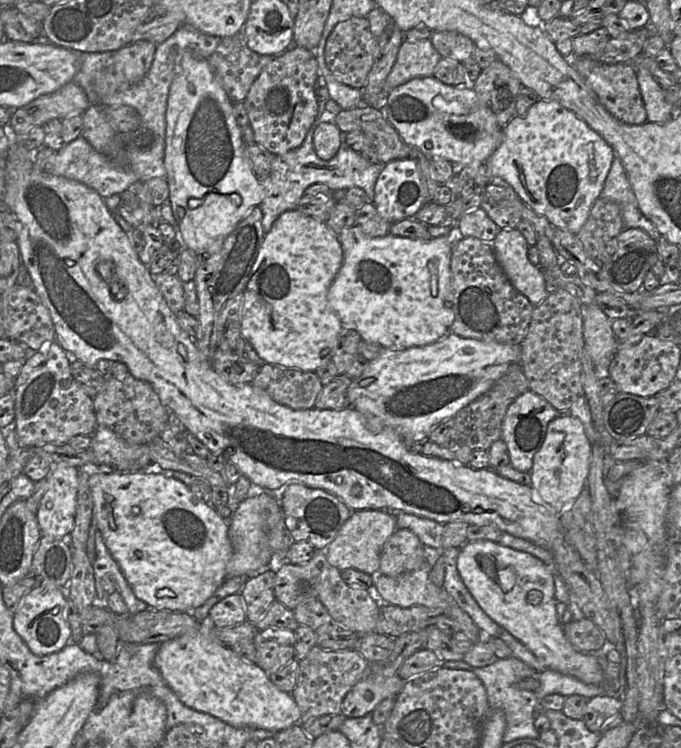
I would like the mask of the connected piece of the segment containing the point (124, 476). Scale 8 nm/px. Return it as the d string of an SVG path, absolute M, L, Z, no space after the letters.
M115 471L92 474L89 486L93 496L93 514L106 546L135 596L145 602L150 610L192 612L225 582L233 554L229 520L221 518L214 508L197 499L187 485L164 473Z

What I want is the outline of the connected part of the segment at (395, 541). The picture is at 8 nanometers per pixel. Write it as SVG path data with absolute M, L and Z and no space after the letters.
M396 529L386 541L379 562L378 573L396 577L425 564L424 545L409 529Z

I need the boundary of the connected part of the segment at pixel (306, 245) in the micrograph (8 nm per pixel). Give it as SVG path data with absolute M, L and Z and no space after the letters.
M297 209L287 210L282 213L273 223L270 231L265 233L263 243L250 273L250 279L243 291L241 305L241 336L246 342L251 344L264 363L279 365L286 368L295 368L306 372L315 372L328 361L332 361L343 326L338 316L329 307L327 294L333 279L342 265L342 261L343 251L337 235L330 230L325 222L317 221Z

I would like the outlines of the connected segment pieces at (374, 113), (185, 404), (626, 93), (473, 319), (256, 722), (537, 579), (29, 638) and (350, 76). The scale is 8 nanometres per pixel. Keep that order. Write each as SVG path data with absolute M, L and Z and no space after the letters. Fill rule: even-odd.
M363 103L357 108L339 112L335 124L342 133L362 132L370 140L381 164L408 158L416 148L403 142L382 111Z
M19 145L11 146L6 155L5 165L5 191L2 206L12 212L17 220L22 224L22 230L18 235L20 256L31 277L32 285L44 305L50 312L55 328L55 340L73 358L95 367L97 362L102 359L118 361L124 363L129 373L136 379L149 383L159 396L162 404L175 414L185 425L187 431L192 433L201 441L211 452L212 455L223 456L227 462L234 464L241 474L249 479L253 486L261 487L265 491L282 490L288 485L300 484L309 488L321 489L331 493L345 503L352 511L358 510L385 510L391 512L405 512L418 517L426 518L446 524L449 522L462 521L469 525L494 525L502 532L507 532L513 536L530 540L535 544L551 551L551 545L557 535L562 532L559 513L541 502L533 488L529 485L522 485L507 478L499 476L493 469L486 468L476 470L468 465L460 465L438 458L413 454L406 450L402 443L402 437L391 428L383 428L379 432L372 432L368 427L368 419L352 407L340 410L294 410L280 405L262 389L252 384L233 385L221 378L212 368L211 363L198 350L193 339L181 329L176 321L174 314L166 305L162 295L156 287L153 276L148 271L133 248L130 235L126 234L118 225L113 215L104 203L104 199L92 188L62 176L55 176L51 173L42 173L35 168L34 154ZM102 262L109 262L113 268L114 277L122 286L122 299L116 299L112 294L110 283L105 280L97 271L97 266Z
M631 63L600 65L584 78L605 109L630 125L647 122L636 69Z
M465 237L458 241L451 254L451 273L454 310L451 333L462 338L520 345L529 327L534 306L527 297L513 287L495 257L492 243L483 242L473 237Z
M208 619L200 620L197 632L185 634L160 644L154 664L167 685L183 704L200 712L208 713L237 728L262 728L279 732L300 723L301 711L291 693L274 685L269 675L256 663L244 660L212 638L212 625Z
M467 541L460 548L457 570L465 586L486 615L526 646L546 670L573 676L587 684L597 685L603 682L603 671L592 654L576 650L566 639L556 613L553 576L540 559L497 542Z
M34 587L22 599L14 614L13 627L30 651L37 656L46 656L63 649L71 640L69 594L66 588Z
M352 17L338 23L326 41L325 61L332 75L342 84L355 89L365 86L379 50L379 41L370 31L367 17Z

